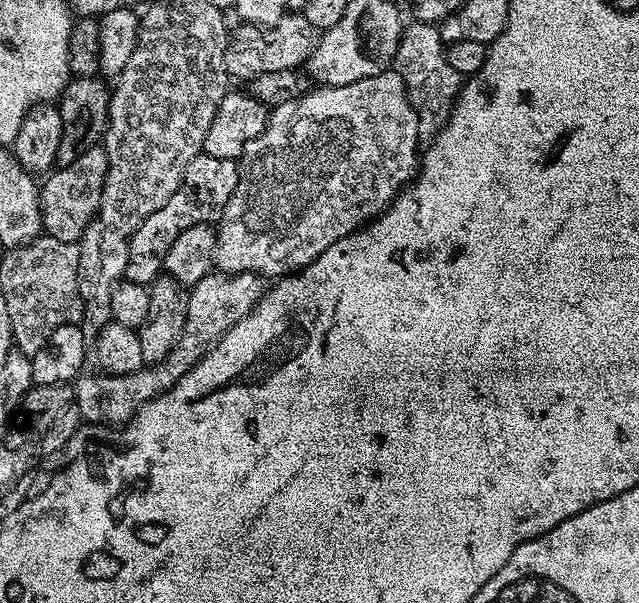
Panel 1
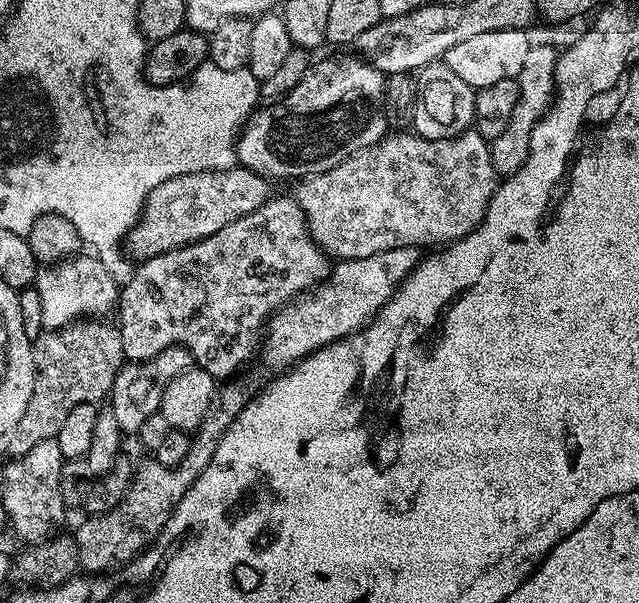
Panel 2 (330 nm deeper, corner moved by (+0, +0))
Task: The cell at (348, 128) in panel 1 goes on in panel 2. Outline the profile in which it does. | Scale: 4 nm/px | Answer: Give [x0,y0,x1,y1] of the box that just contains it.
[294,130,497,261]

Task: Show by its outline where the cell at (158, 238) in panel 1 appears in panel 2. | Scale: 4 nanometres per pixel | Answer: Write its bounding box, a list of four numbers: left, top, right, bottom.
[118,195,330,381]

